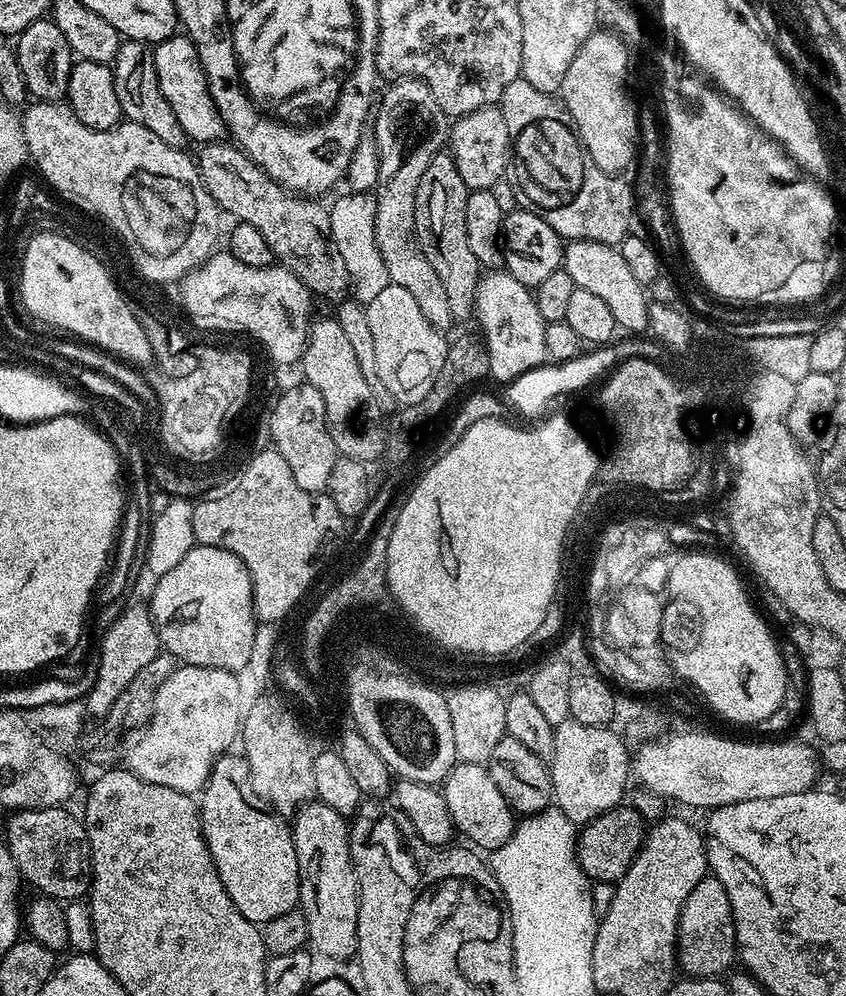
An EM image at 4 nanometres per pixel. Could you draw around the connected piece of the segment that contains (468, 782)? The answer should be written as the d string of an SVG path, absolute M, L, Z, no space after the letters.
M458 762L452 767L451 774L443 780L442 791L457 833L461 837L464 835L469 845L477 844L472 846L485 848L485 853L491 854L498 846L510 842L518 820L502 790L498 790L498 782L494 782L484 764Z

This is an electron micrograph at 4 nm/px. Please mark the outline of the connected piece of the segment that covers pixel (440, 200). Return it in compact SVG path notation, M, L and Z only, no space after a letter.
M442 150L426 166L422 182L418 182L418 198L414 206L416 240L420 243L426 262L434 266L438 279L446 289L446 298L450 301L450 314L453 321L472 320L476 310L476 291L480 285L482 265L470 251L470 242L466 239L466 202L470 189L462 182L458 166L451 151Z

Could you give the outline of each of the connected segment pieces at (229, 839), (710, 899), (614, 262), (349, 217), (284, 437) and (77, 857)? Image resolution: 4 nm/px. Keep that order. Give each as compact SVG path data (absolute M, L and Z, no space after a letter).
M225 754L216 761L212 773L208 775L208 783L202 789L198 800L200 809L200 825L204 831L204 840L212 855L214 866L218 870L218 878L222 878L222 886L226 886L226 894L240 913L252 924L263 926L270 918L278 918L278 914L293 911L300 903L300 863L296 853L296 844L292 841L292 829L283 824L281 817L266 806L258 806L252 802L261 798L251 784L251 774L243 755Z
M711 874L702 878L698 886L686 898L678 922L676 935L678 964L689 977L723 977L723 972L738 960L736 950L736 927L730 910L730 897L722 882Z
M573 240L565 243L562 267L566 274L570 274L570 278L574 278L577 288L590 290L590 294L606 302L610 314L614 314L617 329L624 331L625 328L628 334L648 332L649 293L645 285L634 279L634 273L622 258L619 247L589 240Z
M352 192L348 196L340 196L328 208L330 234L334 246L341 254L346 270L354 285L354 300L361 306L374 302L381 290L389 284L386 262L382 262L382 254L378 250L378 242L374 238L374 214L376 198L372 192Z
M300 382L297 388L289 387L282 394L280 408L277 408L277 421L273 423L273 432L279 440L275 449L294 474L294 482L302 486L302 490L324 492L330 482L331 471L338 457L334 438L328 429L326 406L322 402L322 394L314 390L307 382Z
M65 807L17 809L13 811L6 822L6 837L4 843L14 858L16 868L21 879L36 886L41 895L46 895L61 902L71 902L85 897L91 887L91 852L89 850L88 835L83 821L66 811Z

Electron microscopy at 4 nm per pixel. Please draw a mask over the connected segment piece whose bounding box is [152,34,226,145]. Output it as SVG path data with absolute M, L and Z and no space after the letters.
M186 34L171 36L155 45L152 53L154 70L158 70L158 86L166 102L170 102L170 110L174 110L174 118L178 118L178 126L182 126L185 137L189 141L196 140L197 145L210 144L213 140L221 139L226 132L224 120L212 101L208 79L192 39Z

